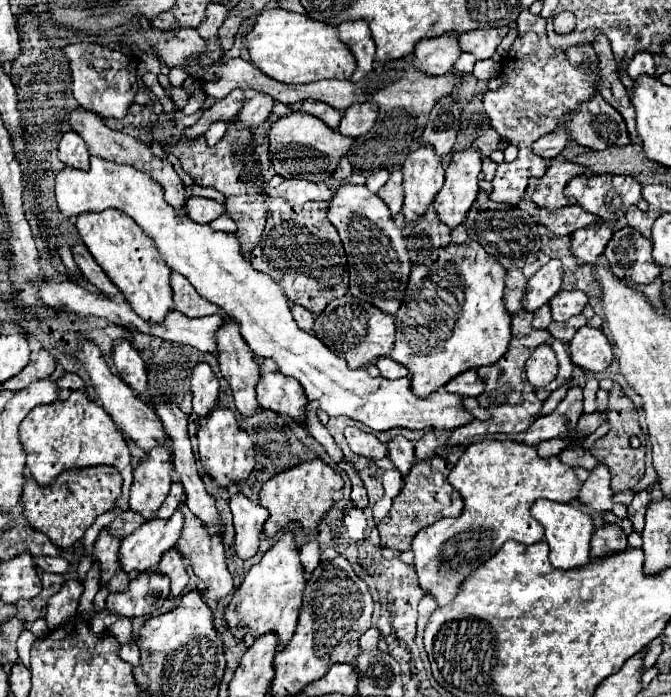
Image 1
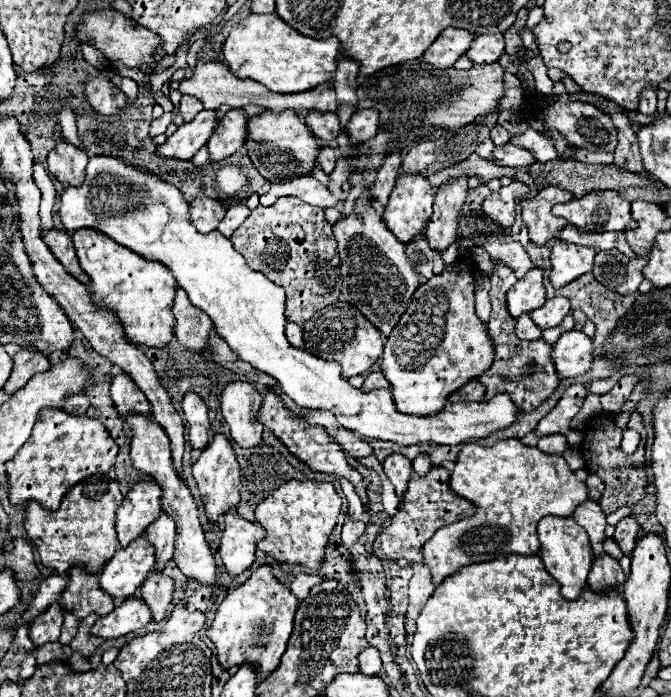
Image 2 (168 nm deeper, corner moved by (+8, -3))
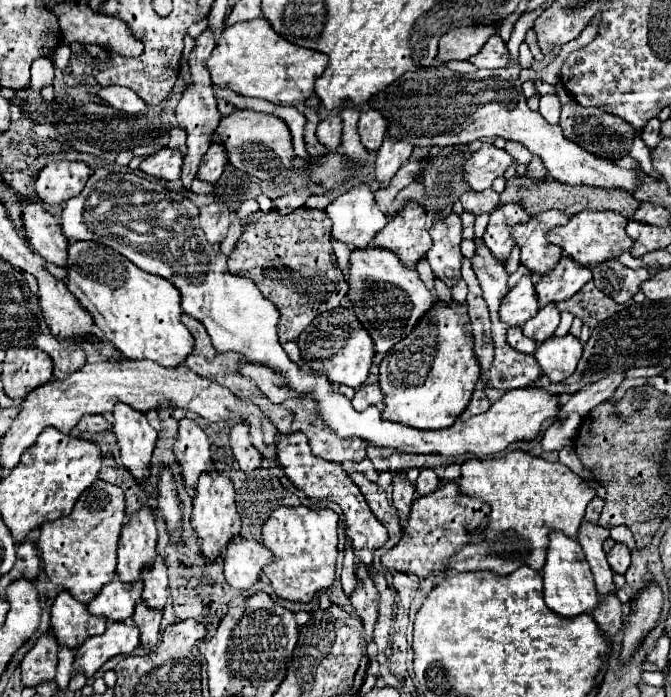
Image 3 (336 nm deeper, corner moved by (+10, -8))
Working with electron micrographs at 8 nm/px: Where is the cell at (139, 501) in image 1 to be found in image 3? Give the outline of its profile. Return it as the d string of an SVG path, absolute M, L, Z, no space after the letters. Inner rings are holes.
M142 508L128 518L118 544L118 580L130 584L142 578L142 570L150 568L156 560L156 540L156 520L150 508Z

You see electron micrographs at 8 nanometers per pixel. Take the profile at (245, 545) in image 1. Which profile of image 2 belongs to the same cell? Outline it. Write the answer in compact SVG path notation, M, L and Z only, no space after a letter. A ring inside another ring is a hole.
M234 511L224 513L224 529L222 529L222 543L220 555L224 561L226 571L230 577L240 575L254 563L256 543L266 537L266 531Z

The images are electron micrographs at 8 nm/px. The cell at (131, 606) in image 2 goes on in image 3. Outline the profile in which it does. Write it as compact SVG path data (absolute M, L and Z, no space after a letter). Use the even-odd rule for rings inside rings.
M112 622L112 624L106 628L106 632L104 632L102 636L90 636L90 638L86 638L84 644L76 650L72 676L78 674L78 672L82 672L86 678L94 676L94 674L102 668L102 664L104 664L106 660L110 660L112 656L118 656L118 654L130 654L130 652L138 646L138 642L140 642L140 632L138 632L138 628L136 628L134 624Z

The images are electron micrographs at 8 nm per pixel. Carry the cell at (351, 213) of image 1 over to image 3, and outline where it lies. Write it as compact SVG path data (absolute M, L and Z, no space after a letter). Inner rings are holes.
M382 248L354 250L350 256L350 304L374 340L376 352L386 354L394 344L406 338L418 320L436 304L436 296L422 284L416 270L404 268L394 252Z

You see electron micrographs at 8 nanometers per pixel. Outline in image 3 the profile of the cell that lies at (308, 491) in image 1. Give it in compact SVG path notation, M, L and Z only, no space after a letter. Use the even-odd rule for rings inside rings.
M276 508L262 528L262 544L274 554L274 562L264 568L278 598L290 602L312 602L318 592L334 584L338 558L338 514L332 510L312 508Z

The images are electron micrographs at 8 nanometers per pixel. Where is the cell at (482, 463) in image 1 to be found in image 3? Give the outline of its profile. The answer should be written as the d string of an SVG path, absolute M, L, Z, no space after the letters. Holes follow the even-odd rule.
M508 452L502 458L470 458L462 464L460 490L468 496L478 496L492 506L490 524L486 528L486 538L480 544L466 544L448 564L448 574L454 572L472 572L472 570L490 570L494 574L508 574L520 566L530 566L540 570L546 562L546 552L550 546L550 532L564 532L570 538L576 538L578 528L584 520L584 510L588 502L596 496L596 490L590 488L580 476L570 468L556 462L546 462L528 452Z

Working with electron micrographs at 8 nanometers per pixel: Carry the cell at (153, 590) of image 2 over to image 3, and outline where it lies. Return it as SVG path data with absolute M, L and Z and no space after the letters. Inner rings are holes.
M144 602L136 604L132 622L138 626L140 630L140 646L146 650L154 650L156 642L158 642L158 628L160 628L160 620L162 620L162 612L158 610L150 610Z

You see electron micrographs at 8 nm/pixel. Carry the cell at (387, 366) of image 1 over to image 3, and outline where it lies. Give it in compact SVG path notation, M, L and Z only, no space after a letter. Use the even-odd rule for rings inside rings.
M370 384L370 386L360 386L354 400L352 400L352 406L362 412L366 410L368 406L378 406L382 404L382 392L380 392L380 386L378 384Z

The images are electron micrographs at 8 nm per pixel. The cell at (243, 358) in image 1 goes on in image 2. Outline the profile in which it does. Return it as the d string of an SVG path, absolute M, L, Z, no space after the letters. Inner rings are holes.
M230 381L222 391L222 415L230 425L230 435L240 447L256 447L262 439L262 423L256 419L262 395L248 381Z

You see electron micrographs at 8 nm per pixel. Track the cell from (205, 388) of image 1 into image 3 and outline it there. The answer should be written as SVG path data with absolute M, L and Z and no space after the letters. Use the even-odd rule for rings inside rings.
M188 418L180 420L180 434L174 444L174 456L176 456L176 462L182 466L184 486L188 490L190 498L194 498L198 476L202 472L212 472L214 462L212 462L212 454L210 454L208 436L204 434L202 428L198 428Z

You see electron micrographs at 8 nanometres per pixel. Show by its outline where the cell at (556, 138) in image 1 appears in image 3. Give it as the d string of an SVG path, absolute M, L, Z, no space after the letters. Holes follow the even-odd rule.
M490 142L482 144L482 148L478 152L474 152L462 168L468 190L482 192L482 190L490 188L492 182L496 180L496 176L504 174L506 168L512 164L512 160L514 158L508 152L496 148L494 144L490 144Z

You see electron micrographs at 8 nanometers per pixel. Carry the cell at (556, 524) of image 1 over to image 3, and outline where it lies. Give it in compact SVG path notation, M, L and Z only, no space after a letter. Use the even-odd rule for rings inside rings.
M562 532L550 534L550 550L546 564L542 568L542 578L544 578L544 602L558 616L574 618L580 614L590 614L600 604L600 596L594 588L594 576L590 572L590 566L586 564L580 544L574 538L564 536Z

